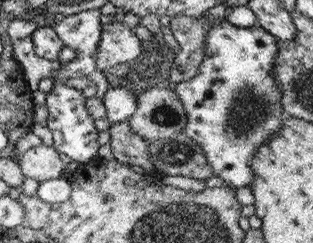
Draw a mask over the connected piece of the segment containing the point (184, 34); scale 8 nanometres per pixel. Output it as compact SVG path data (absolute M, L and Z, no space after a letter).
M175 16L170 18L170 30L179 45L173 64L167 74L167 82L188 81L197 74L197 68L204 56L206 30L214 25L217 18L193 16Z

